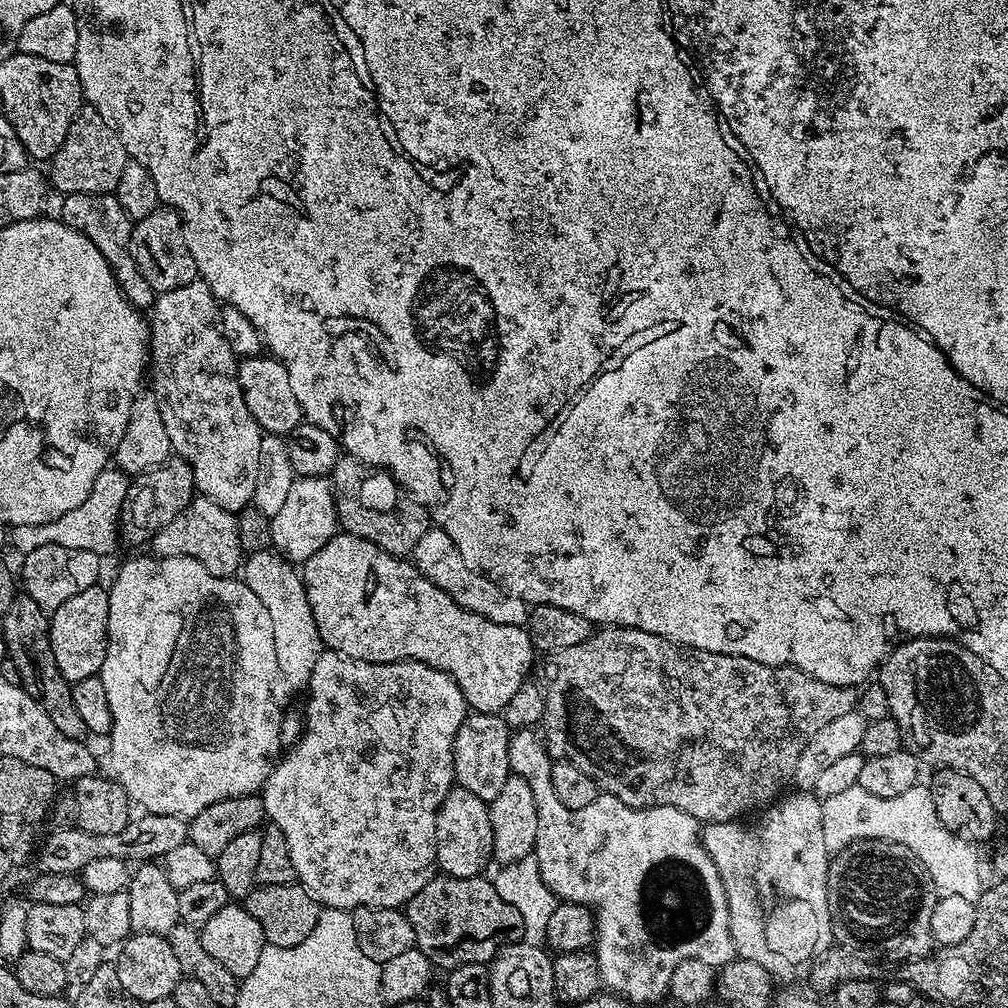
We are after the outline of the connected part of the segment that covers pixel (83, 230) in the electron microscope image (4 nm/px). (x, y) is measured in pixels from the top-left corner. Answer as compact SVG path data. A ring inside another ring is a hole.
M107 192L102 194L67 194L61 200L64 201L60 204L59 219L63 220L66 226L78 230L78 234L90 238L90 242L94 242L94 246L98 246L98 254L102 254L102 258L106 258L125 300L139 310L151 309L158 294L152 289L150 282L146 282L146 278L142 278L142 274L134 262L134 254L132 253L134 221L128 217L126 210L122 210L116 195Z

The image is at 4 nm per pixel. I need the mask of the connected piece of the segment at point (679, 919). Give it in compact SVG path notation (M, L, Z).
M535 727L530 728L518 728L511 733L508 742L508 766L513 776L521 776L526 782L526 786L530 786L530 794L534 794L534 806L536 807L536 813L538 814L538 834L536 835L536 847L534 849L534 855L538 862L538 870L542 874L542 882L546 882L546 886L556 896L557 901L567 902L570 904L581 904L587 908L592 909L596 917L596 939L594 941L594 955L598 962L598 970L600 971L601 985L611 995L621 996L624 1000L632 1001L633 1005L640 1006L640 1004L652 1004L655 1000L660 1000L665 995L669 995L672 986L672 975L674 970L678 970L678 966L682 962L687 960L701 960L707 964L712 965L713 968L719 970L724 965L729 964L731 960L737 959L738 953L734 946L734 938L730 934L730 924L726 924L726 930L724 930L724 924L716 922L718 918L722 918L720 914L714 916L710 920L710 906L700 906L696 904L694 900L688 898L688 894L684 892L684 898L682 898L682 904L674 910L674 912L668 912L668 910L656 910L652 908L654 902L650 902L650 898L654 896L664 896L664 892L650 892L650 888L646 886L646 892L640 890L640 884L642 884L642 878L646 874L646 870L656 864L658 860L666 858L672 854L672 848L670 844L684 844L682 840L686 836L682 836L682 830L694 830L694 842L698 842L702 839L702 824L701 821L696 820L690 814L686 814L682 810L678 810L674 806L654 806L653 808L631 808L626 806L626 802L622 802L618 798L607 794L597 795L594 802L590 802L590 806L582 806L582 810L570 810L566 806L562 806L562 802L558 802L558 794L554 794L554 786L552 785L552 773L550 771L550 757L548 755L548 745L544 743L541 733L537 731Z

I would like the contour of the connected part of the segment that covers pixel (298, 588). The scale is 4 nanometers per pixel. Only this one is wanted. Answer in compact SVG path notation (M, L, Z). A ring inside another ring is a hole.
M265 550L251 553L243 561L242 579L246 586L250 586L250 590L254 590L254 595L262 601L262 606L266 606L270 614L270 623L274 629L274 658L276 659L276 676L272 680L272 689L276 703L281 706L287 705L288 695L291 692L303 693L307 689L308 679L314 670L314 662L318 662L322 651L318 626L314 622L314 614L310 610L310 602L304 589L304 577L301 569L292 561L285 560L275 550Z

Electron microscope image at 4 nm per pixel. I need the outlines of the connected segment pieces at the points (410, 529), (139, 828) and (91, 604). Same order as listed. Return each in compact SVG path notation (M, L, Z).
M344 454L333 463L330 479L336 499L336 518L347 535L374 542L391 556L404 558L418 546L418 538L426 534L430 526L427 508L409 496L388 472Z
M140 814L140 817L129 819L126 830L118 834L90 834L80 827L56 828L44 840L44 845L40 848L40 872L50 874L78 874L87 863L94 862L97 858L118 858L125 862L156 862L170 850L175 850L177 846L189 843L188 820L182 816L171 816L170 814Z
M99 583L82 590L82 594L74 594L74 598L62 602L58 610L50 613L48 622L50 650L54 650L54 662L62 678L66 678L69 684L82 682L82 678L100 674L108 645L109 614L108 588Z

